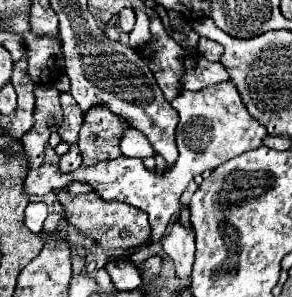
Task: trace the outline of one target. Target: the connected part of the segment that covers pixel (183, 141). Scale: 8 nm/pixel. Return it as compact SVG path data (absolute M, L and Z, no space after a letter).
M193 53L193 55L185 55L183 65L185 65L185 73L181 77L181 85L187 90L183 90L171 103L181 117L181 121L177 125L179 157L171 167L166 168L164 173L147 169L144 166L141 159L153 157L155 151L145 135L139 135L137 129L129 127L121 139L121 151L125 157L101 161L101 163L89 165L89 167L81 165L79 169L75 169L71 173L63 173L59 167L55 167L51 163L43 163L37 169L29 169L29 173L25 177L23 193L27 197L47 195L49 191L65 189L73 181L87 183L93 187L93 191L99 197L103 197L103 201L123 201L123 203L129 203L129 205L145 211L149 215L149 223L153 227L151 241L159 241L165 233L169 219L175 213L179 213L179 209L181 209L179 197L193 177L201 175L207 169L215 169L221 163L225 163L249 149L261 147L261 141L267 135L265 127L247 113L235 83L223 83L229 81L229 75L219 61L207 61L199 53Z

